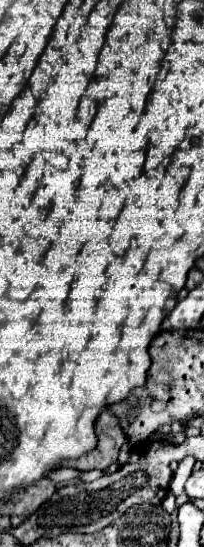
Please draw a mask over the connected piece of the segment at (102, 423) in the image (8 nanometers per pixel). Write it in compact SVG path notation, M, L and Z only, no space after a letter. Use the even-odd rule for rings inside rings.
M105 410L95 420L95 434L97 434L95 450L79 456L75 460L63 460L61 466L75 468L79 472L87 472L87 470L95 470L95 468L105 470L109 464L115 464L119 448L123 446L123 442L127 442L127 438L125 438L123 430L119 430L119 424L115 422L115 418L111 418L111 414L107 414Z

